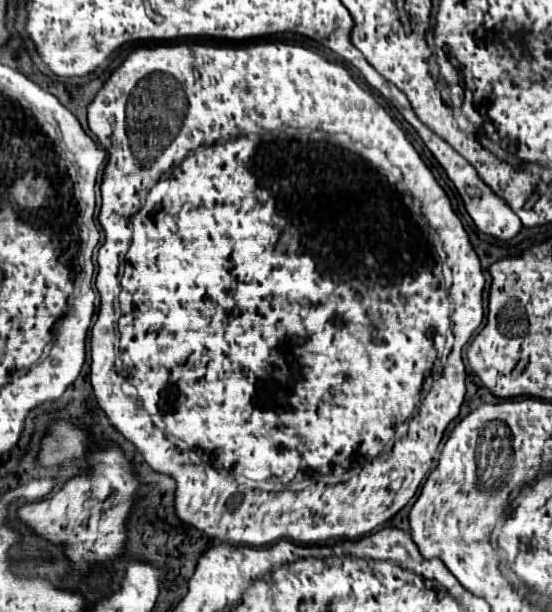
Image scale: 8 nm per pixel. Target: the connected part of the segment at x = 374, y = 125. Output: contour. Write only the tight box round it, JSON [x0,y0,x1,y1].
[88,41,484,547]

